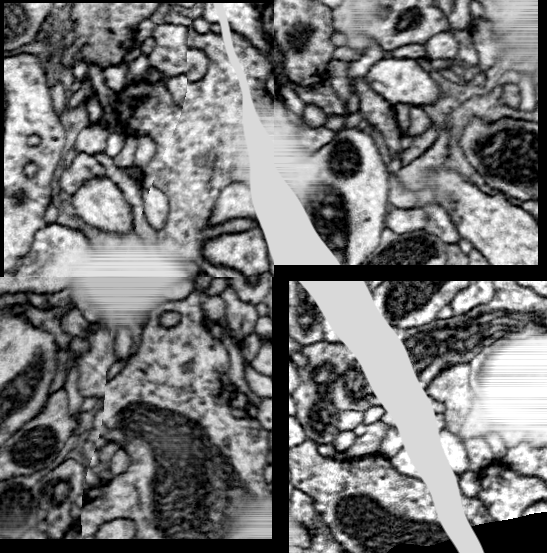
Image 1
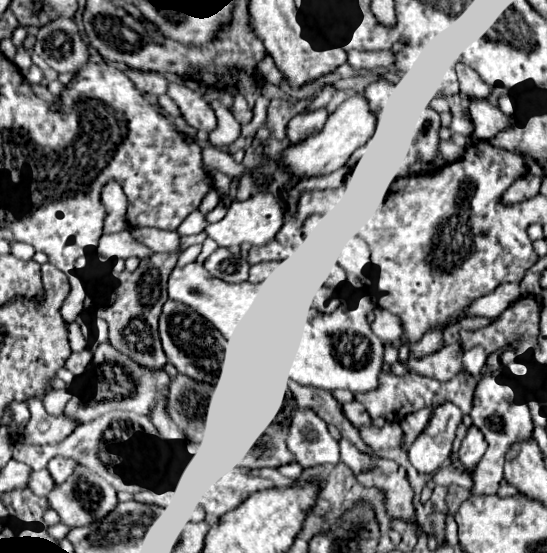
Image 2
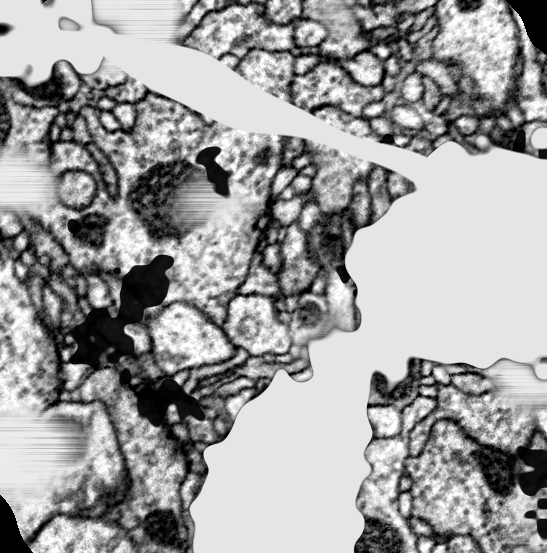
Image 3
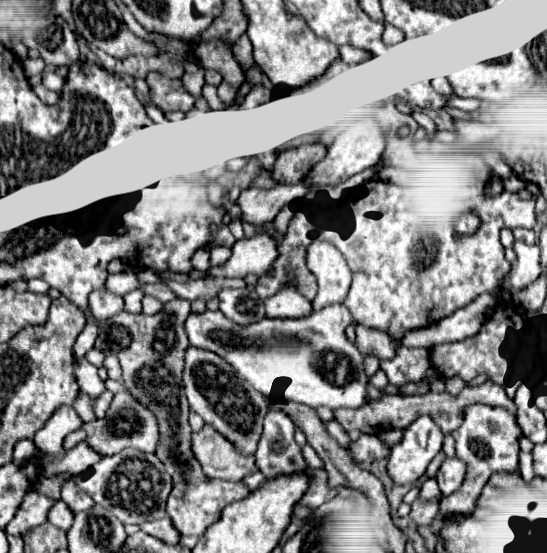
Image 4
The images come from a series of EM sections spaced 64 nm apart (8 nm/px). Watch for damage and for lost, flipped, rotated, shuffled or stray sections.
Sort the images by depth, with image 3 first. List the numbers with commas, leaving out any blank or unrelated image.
3, 2, 4, 1

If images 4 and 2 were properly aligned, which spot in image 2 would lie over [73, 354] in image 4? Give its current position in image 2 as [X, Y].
[59, 315]

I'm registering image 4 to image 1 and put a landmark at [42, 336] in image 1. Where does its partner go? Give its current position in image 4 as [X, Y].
[209, 37]

